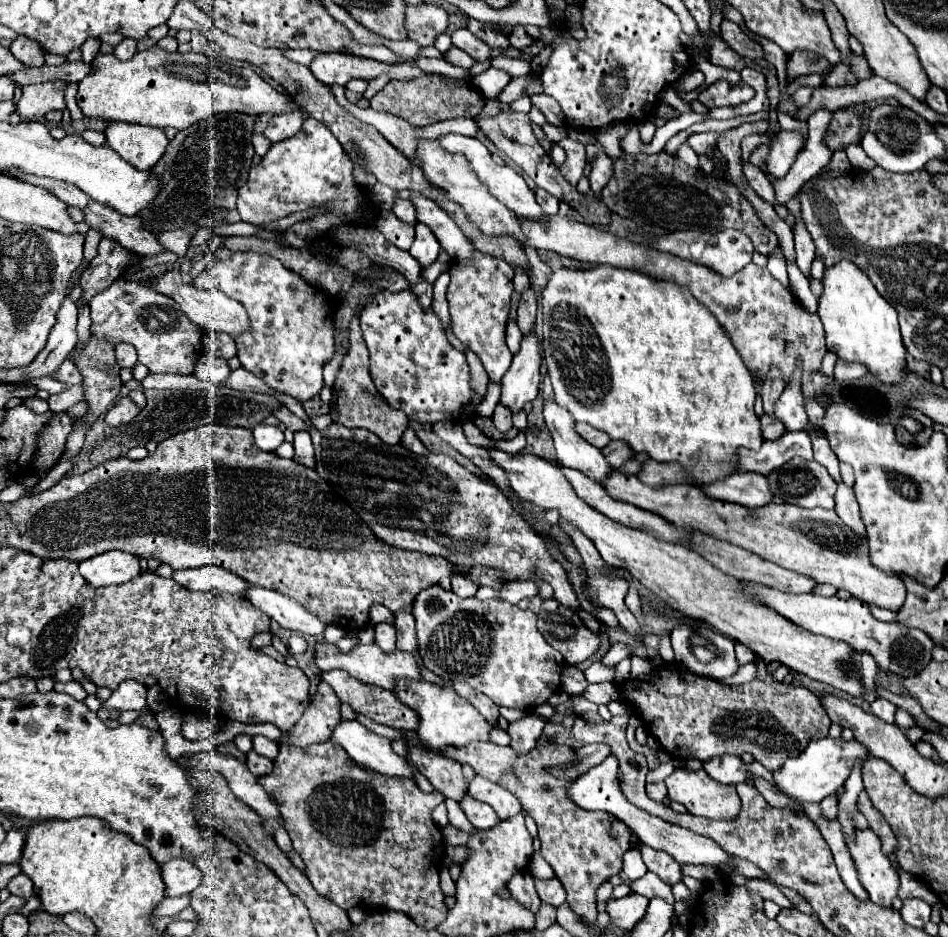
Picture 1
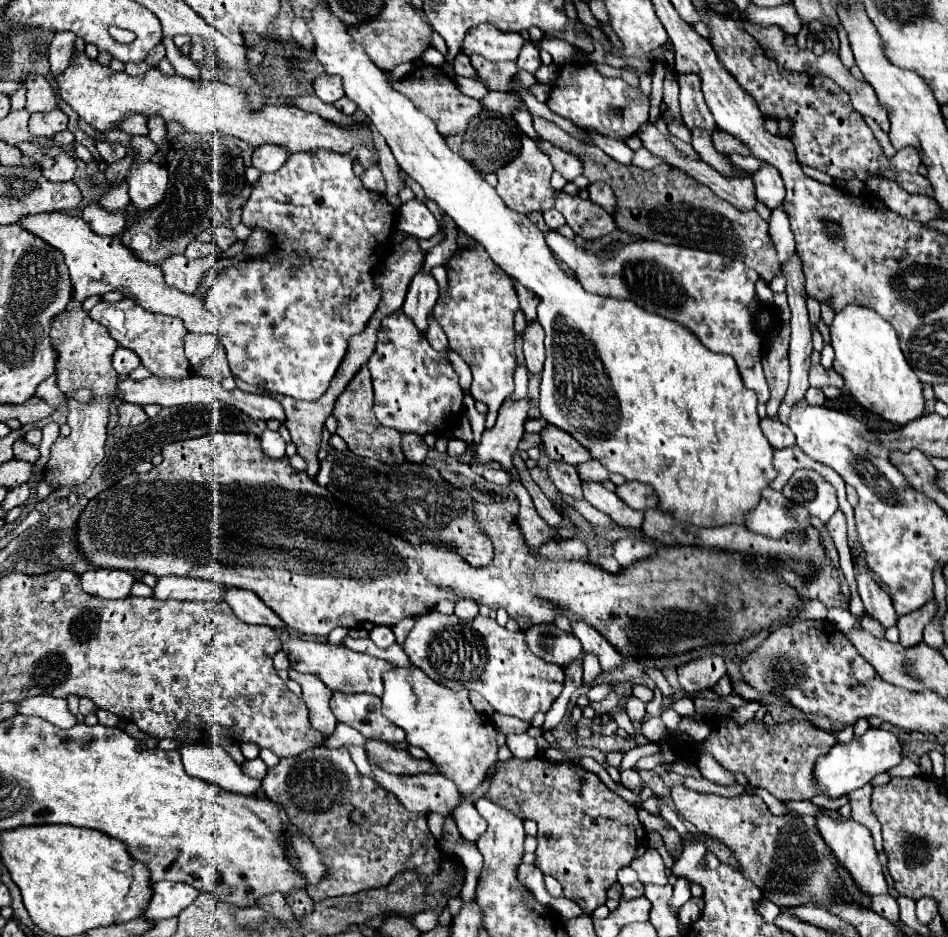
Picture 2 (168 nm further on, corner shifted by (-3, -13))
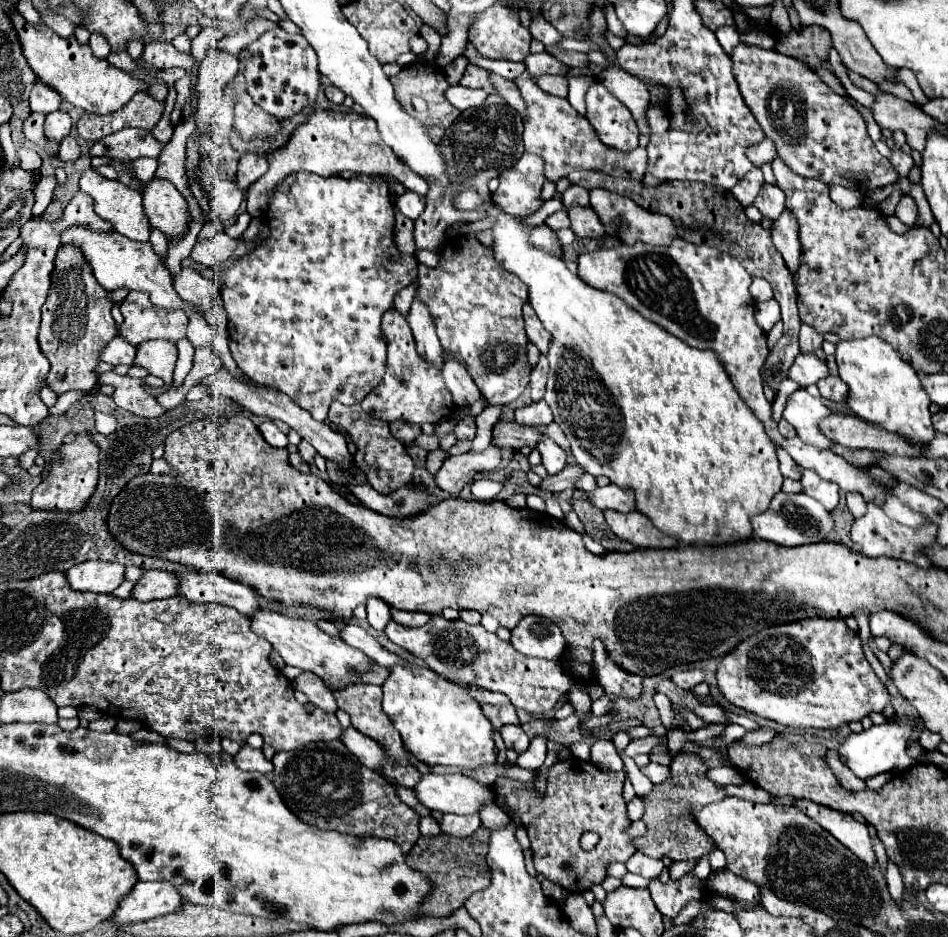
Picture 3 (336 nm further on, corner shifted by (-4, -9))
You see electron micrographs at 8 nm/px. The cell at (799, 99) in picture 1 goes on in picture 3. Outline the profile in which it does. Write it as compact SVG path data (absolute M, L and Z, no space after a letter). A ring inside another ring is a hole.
M765 138L759 146L751 146L751 148L747 150L747 158L751 160L753 166L759 168L759 166L763 166L763 164L767 164L767 162L773 162L773 158L777 158L777 150L775 150L773 142Z

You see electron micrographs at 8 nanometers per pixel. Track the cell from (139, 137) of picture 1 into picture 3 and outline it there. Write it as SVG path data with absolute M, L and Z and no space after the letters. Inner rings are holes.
M149 180L143 192L143 206L153 228L161 230L167 240L181 238L189 232L191 212L187 200L167 180Z

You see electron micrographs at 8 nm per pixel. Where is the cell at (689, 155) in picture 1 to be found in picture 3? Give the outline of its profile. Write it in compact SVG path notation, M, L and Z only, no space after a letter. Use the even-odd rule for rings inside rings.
M523 72L519 78L513 80L521 92L521 98L527 106L527 118L523 120L525 124L525 130L523 130L523 142L525 142L525 152L533 152L537 156L543 158L545 162L545 168L543 168L543 174L549 182L557 182L559 178L567 176L571 170L601 170L603 174L609 174L609 176L623 176L623 178L635 178L635 180L641 180L643 174L645 174L645 168L647 168L647 150L645 148L635 148L631 152L619 152L619 150L613 150L613 148L607 148L601 144L601 140L597 138L593 126L589 124L589 120L585 116L581 116L565 98L557 98L553 94L547 94L543 92L537 84L535 84L535 78L529 74L529 72Z

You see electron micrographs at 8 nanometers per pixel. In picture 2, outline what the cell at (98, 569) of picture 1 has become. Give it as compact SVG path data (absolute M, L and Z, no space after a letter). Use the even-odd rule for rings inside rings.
M88 570L82 574L82 586L88 594L98 598L128 598L134 576L126 570Z

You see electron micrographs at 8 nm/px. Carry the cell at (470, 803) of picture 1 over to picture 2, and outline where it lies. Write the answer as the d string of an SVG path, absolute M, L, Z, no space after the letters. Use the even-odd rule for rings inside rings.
M462 802L454 810L454 820L456 820L456 826L458 826L462 838L472 840L472 842L476 842L476 838L480 838L480 834L484 834L484 830L488 828L484 818L474 808L474 804L468 804L468 802Z

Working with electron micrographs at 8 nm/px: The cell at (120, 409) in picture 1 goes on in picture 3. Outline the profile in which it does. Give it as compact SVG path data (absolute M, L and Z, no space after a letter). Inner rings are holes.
M105 372L99 380L101 380L101 384L115 386L115 394L113 394L115 404L119 408L125 408L125 410L133 412L135 416L157 418L157 416L167 412L151 394L147 394L143 390L143 386L141 386L143 380L139 380L139 378L119 376L115 372Z

